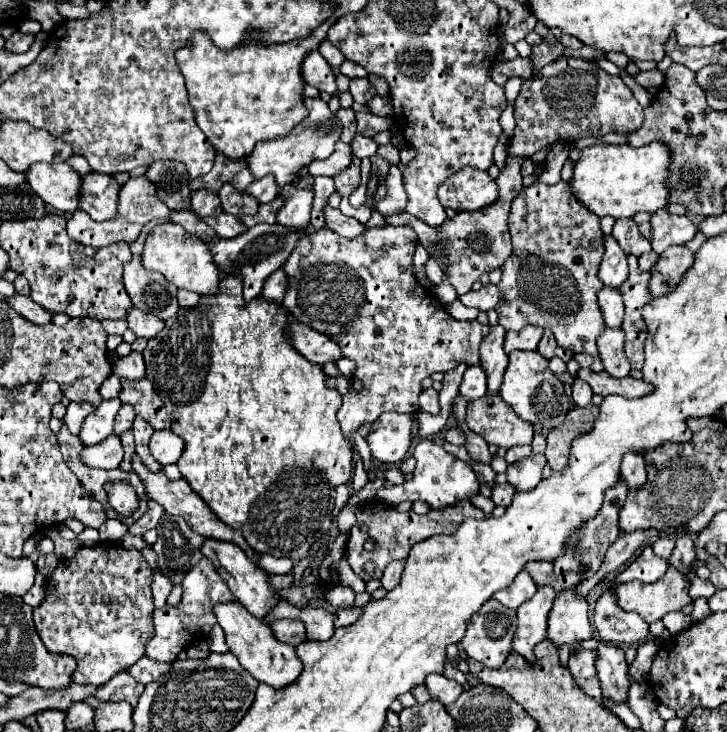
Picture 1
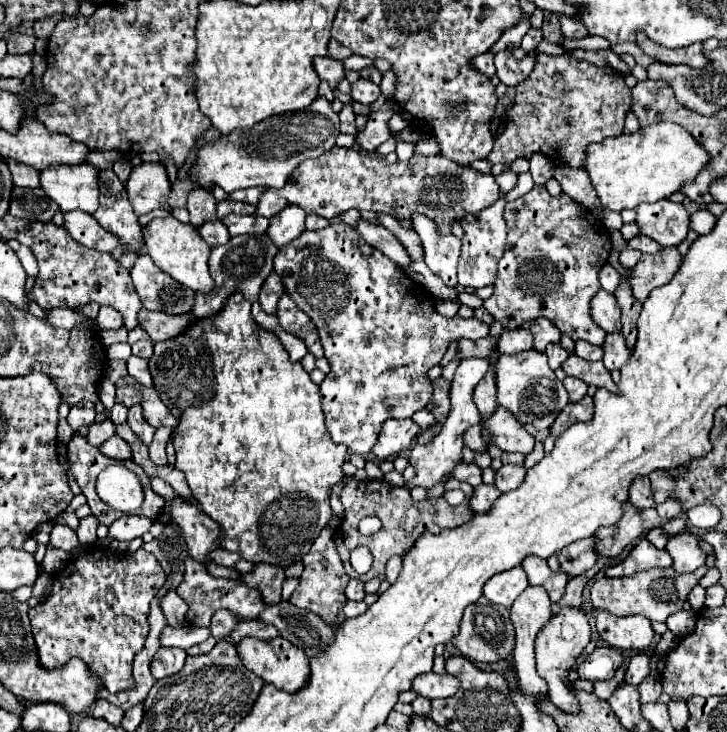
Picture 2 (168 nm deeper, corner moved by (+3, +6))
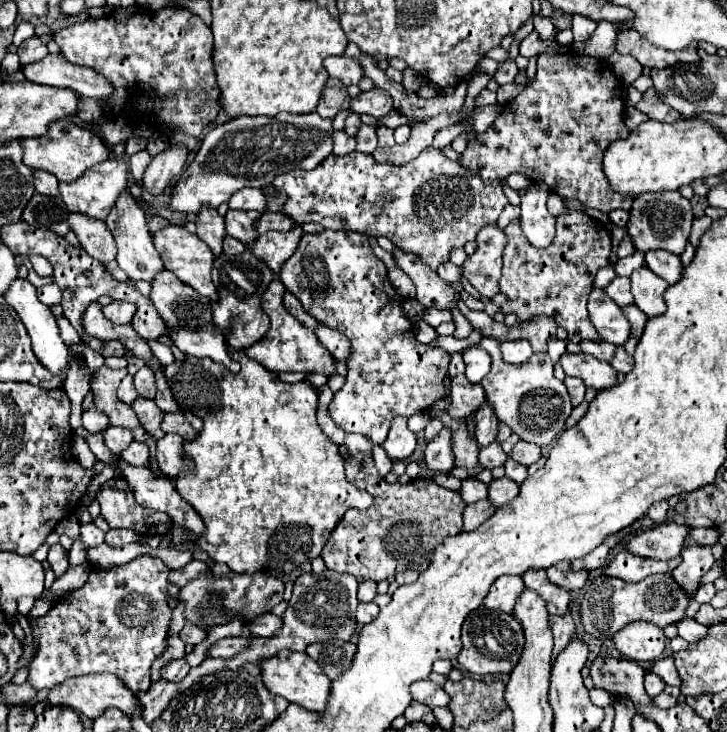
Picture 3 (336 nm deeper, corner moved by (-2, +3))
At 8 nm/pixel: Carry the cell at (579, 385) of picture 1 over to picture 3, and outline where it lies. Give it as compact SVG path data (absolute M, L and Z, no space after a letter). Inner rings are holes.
M565 377L565 387L567 387L567 391L569 391L569 395L571 395L571 403L577 407L579 403L583 403L583 399L585 399L585 385L583 385L583 381L579 381L577 377Z

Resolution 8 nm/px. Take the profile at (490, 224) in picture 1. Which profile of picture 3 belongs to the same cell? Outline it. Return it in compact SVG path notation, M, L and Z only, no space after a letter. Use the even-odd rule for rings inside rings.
M497 223L485 225L477 233L477 249L469 255L461 267L463 277L487 299L499 293L501 277L501 253L507 245L507 235Z

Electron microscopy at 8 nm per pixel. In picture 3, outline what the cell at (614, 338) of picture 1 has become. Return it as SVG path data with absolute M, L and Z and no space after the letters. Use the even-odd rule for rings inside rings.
M617 347L615 349L615 355L611 359L611 367L615 371L621 371L621 373L629 373L633 369L633 357L623 349L623 347Z

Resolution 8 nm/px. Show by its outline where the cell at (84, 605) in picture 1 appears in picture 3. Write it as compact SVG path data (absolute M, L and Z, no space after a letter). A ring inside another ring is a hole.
M149 555L113 569L93 567L81 589L59 597L47 615L29 621L37 653L27 681L39 691L75 675L113 673L131 693L147 691L149 667L167 645L171 609L179 601L179 587L169 581L169 573L161 559Z

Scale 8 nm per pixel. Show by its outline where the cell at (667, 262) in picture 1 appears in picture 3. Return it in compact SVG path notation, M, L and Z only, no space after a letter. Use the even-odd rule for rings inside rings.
M645 265L635 269L631 273L631 293L635 297L635 305L647 313L647 317L655 317L665 313L665 301L663 291L669 287L667 281L663 281L659 275L655 275Z

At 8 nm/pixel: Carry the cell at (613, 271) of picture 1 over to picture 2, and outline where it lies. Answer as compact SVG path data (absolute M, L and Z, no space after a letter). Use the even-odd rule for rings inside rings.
M604 264L602 270L600 270L600 286L602 286L602 290L612 294L618 288L618 284L620 284L620 274L616 272L616 268L612 268L610 264Z

